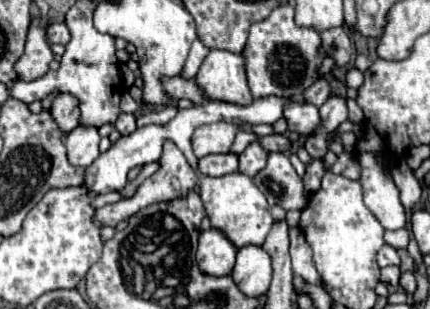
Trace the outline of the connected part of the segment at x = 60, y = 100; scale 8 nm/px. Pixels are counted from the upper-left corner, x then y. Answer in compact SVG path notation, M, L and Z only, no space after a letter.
M56 95L52 101L52 109L50 115L54 117L58 129L66 135L70 133L70 129L78 127L78 119L80 119L80 111L78 111L78 101L72 95Z

